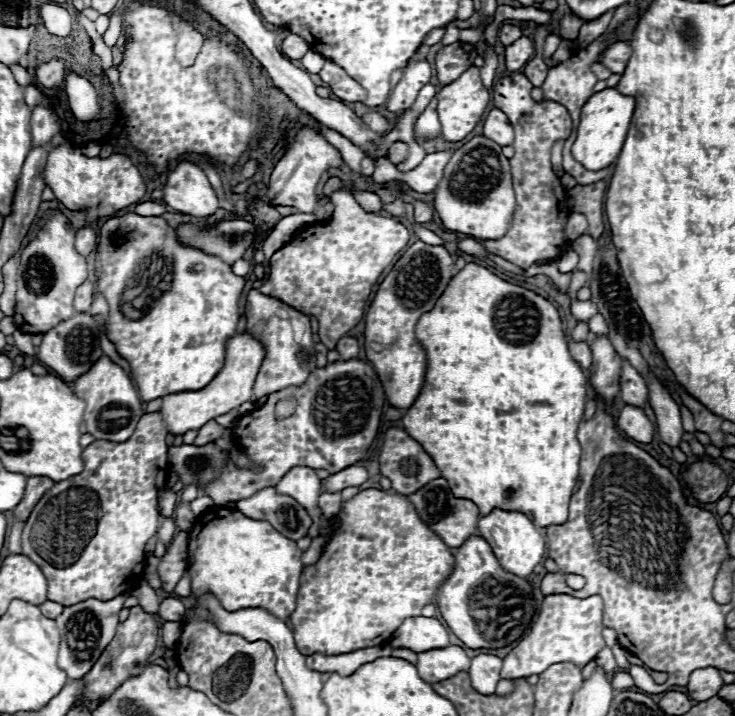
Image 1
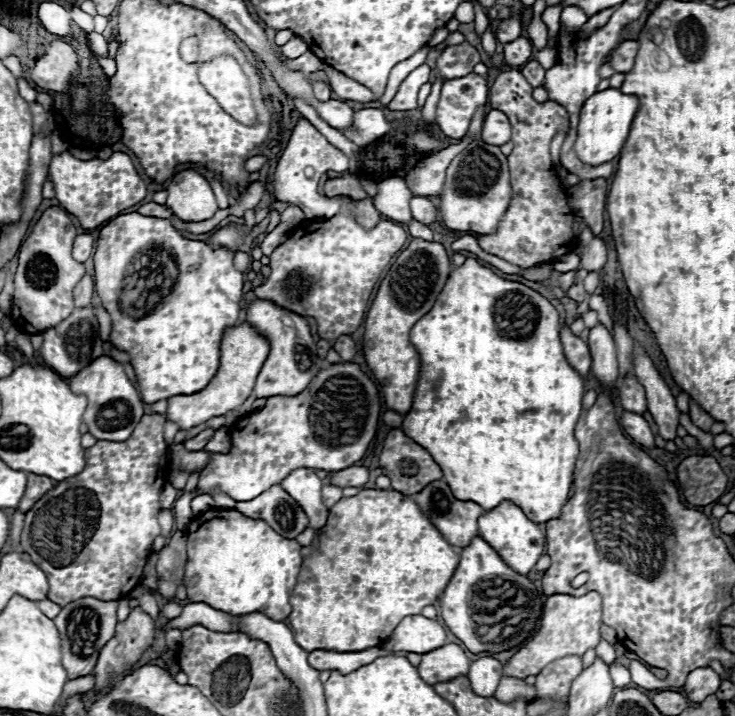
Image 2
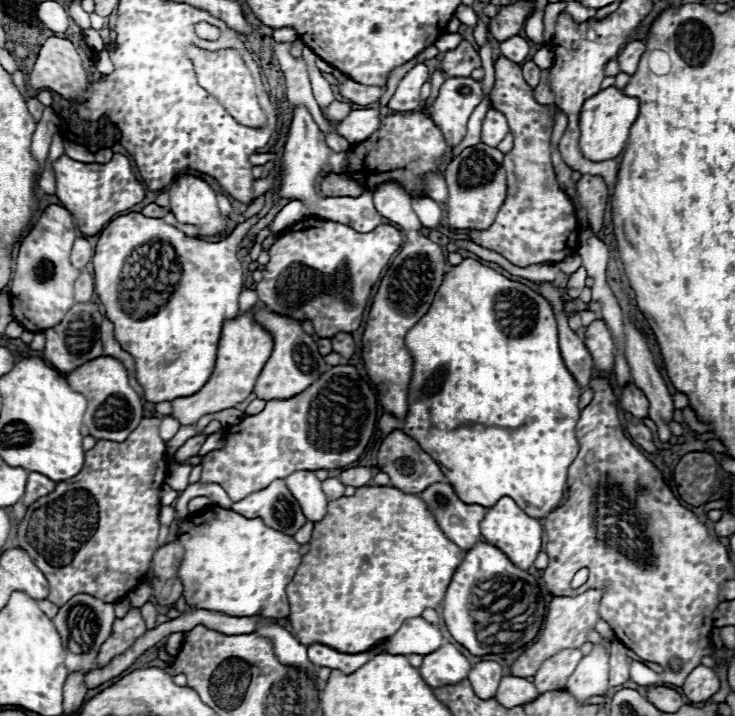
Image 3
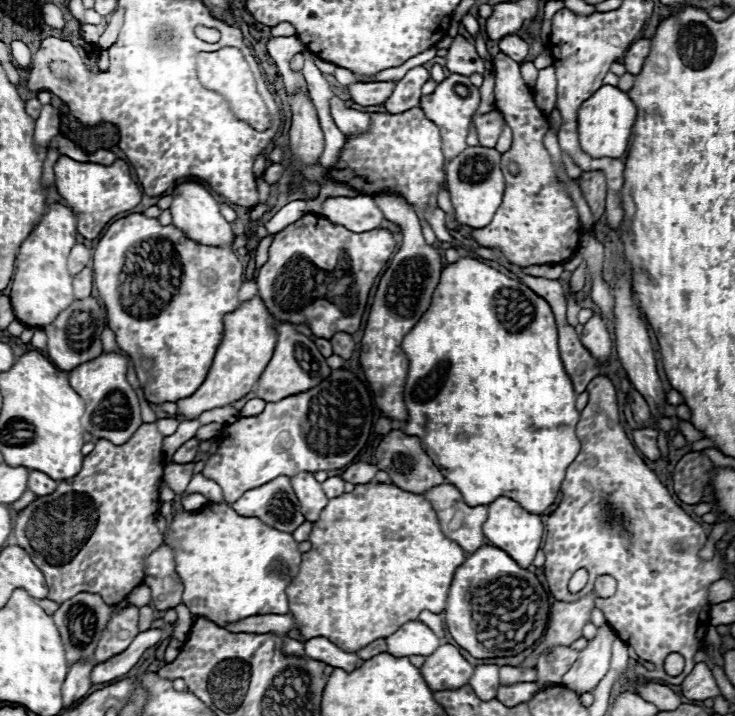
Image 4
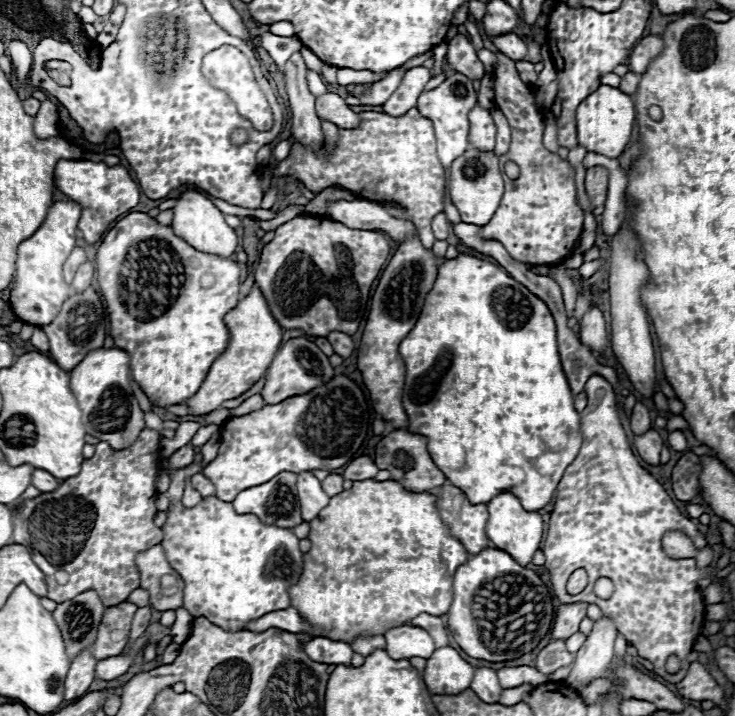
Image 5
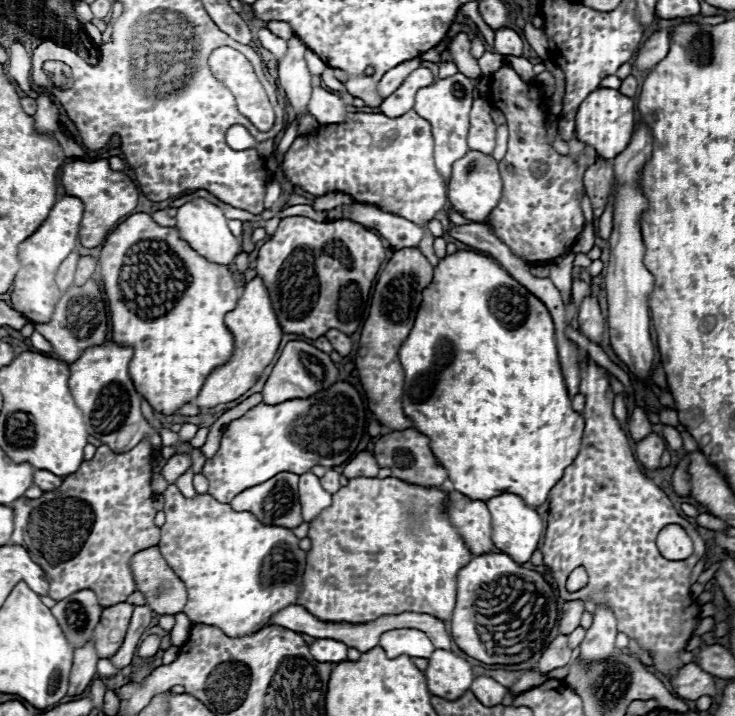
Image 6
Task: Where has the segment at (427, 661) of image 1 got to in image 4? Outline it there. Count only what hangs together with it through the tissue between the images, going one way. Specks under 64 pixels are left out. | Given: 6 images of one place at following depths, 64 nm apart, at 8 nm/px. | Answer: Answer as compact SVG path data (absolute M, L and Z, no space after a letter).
M442 644L434 654L426 658L420 672L430 690L438 692L438 690L458 690L466 686L474 674L474 668L462 658L456 646Z

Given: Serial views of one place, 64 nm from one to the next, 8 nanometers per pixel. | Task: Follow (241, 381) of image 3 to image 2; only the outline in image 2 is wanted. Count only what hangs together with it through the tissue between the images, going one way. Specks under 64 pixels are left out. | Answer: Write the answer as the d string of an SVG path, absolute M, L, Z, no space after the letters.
M248 322L226 328L226 332L222 336L222 344L220 344L220 368L218 368L216 376L198 394L190 394L190 396L182 394L182 396L170 398L168 400L170 408L166 412L166 418L176 422L180 430L190 430L192 426L198 426L214 416L222 416L222 414L234 410L252 394L256 376L258 376L260 368L264 366L268 352L270 352L270 342L262 334L258 334L256 328L250 326Z

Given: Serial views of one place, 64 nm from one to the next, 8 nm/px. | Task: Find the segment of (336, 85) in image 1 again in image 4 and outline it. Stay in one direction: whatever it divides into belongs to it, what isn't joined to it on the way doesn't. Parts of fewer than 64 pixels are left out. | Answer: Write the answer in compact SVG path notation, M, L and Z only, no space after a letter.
M388 80L388 82L358 82L358 84L350 84L350 96L356 104L360 106L378 106L384 104L386 98L390 98L392 90L394 90L396 82Z

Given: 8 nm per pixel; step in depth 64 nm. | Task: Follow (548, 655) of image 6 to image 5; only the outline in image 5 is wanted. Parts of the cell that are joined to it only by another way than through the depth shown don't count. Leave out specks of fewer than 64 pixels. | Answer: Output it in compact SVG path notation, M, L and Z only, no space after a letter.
M554 640L546 648L540 650L540 654L536 658L536 668L542 674L552 674L552 672L556 672L562 666L572 664L572 660L574 660L574 654L570 654L566 650L564 640Z

